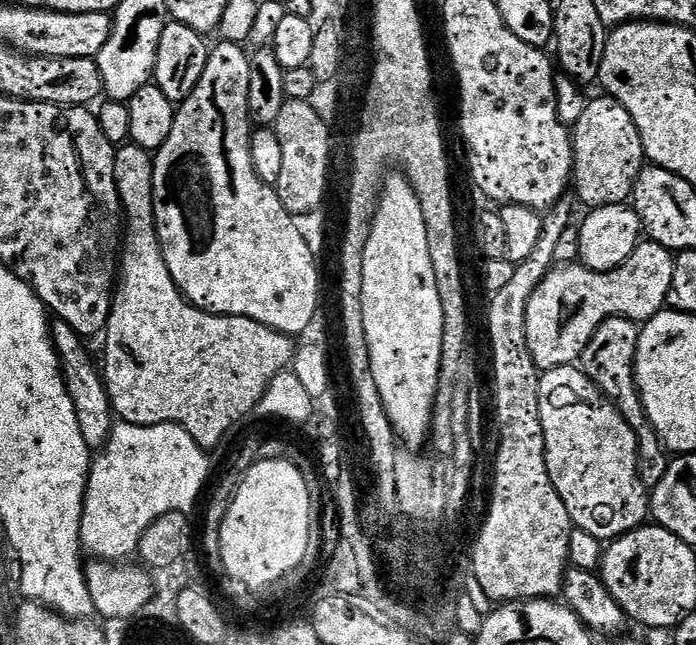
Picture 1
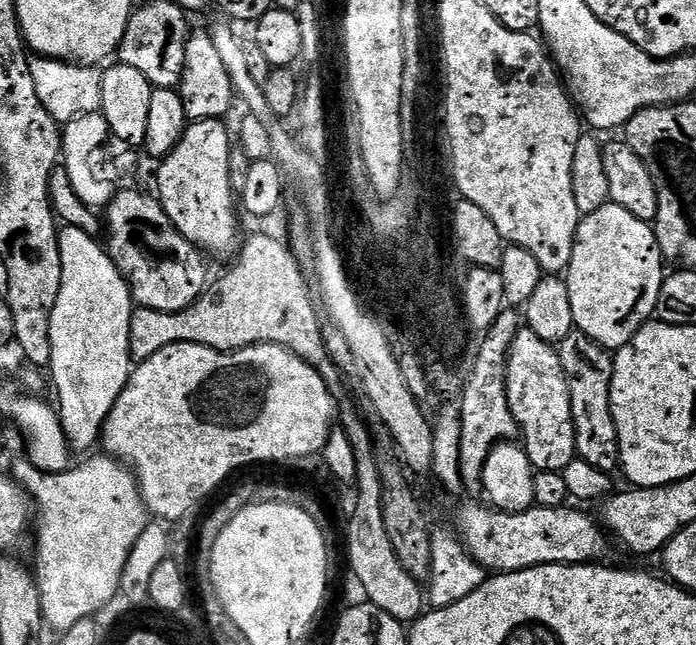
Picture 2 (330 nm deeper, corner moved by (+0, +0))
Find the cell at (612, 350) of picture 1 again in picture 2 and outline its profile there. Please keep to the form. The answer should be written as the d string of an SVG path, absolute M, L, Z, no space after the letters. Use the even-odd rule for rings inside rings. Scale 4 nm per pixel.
M573 330L558 345L566 382L570 386L570 410L576 431L576 455L590 462L598 470L612 474L620 468L618 430L610 410L610 382L612 381L613 353L595 344L586 334Z

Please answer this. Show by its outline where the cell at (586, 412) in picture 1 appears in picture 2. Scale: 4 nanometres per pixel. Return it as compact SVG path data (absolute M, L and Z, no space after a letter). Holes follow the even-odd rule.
M527 326L521 327L510 346L508 405L516 419L523 450L536 472L563 472L568 463L577 459L570 386L564 377L560 353Z

